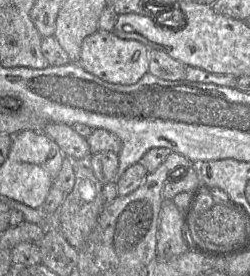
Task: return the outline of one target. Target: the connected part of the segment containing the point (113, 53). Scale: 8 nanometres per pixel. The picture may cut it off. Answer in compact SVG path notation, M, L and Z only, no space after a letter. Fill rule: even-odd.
M97 30L81 46L79 65L87 72L112 84L133 85L148 72L149 48L137 40L121 39L112 31Z

